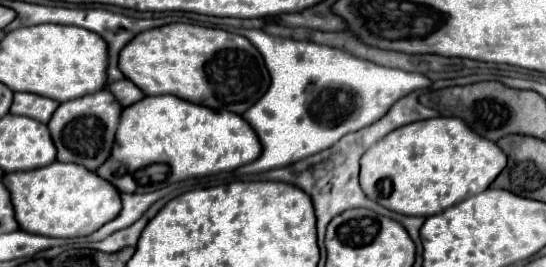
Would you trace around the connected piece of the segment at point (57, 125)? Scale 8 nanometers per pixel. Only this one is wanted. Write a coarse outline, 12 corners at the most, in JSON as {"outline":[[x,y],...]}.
{"outline":[[108,89],[60,103],[56,161],[90,171],[112,151],[122,107]]}

